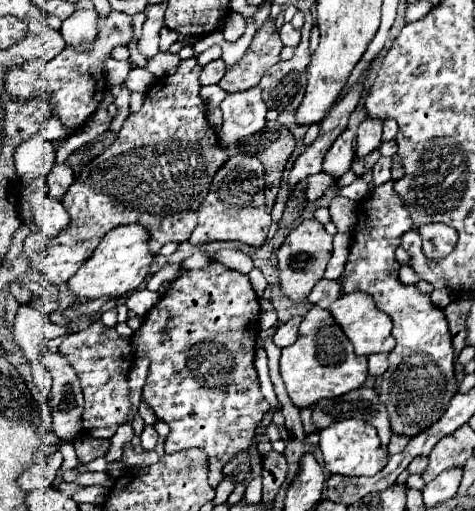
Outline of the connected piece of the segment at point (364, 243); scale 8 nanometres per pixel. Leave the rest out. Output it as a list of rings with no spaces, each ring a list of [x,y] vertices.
[[[392,181],[374,187],[372,195],[358,203],[358,225],[352,235],[342,281],[342,293],[356,289],[370,293],[376,307],[388,313],[394,321],[392,335],[396,347],[388,355],[388,371],[376,379],[374,391],[378,391],[378,397],[386,403],[390,429],[404,437],[414,437],[426,431],[426,427],[432,427],[450,405],[450,399],[458,393],[452,335],[442,309],[432,305],[428,295],[420,293],[414,285],[404,285],[398,279],[400,263],[394,257],[394,249],[400,245],[400,235],[410,227],[412,221],[402,207],[402,199],[394,193]]]

